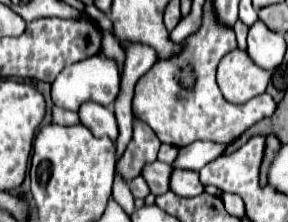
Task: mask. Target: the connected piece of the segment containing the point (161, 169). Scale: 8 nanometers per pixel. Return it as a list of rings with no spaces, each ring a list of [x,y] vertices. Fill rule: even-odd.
[[[159,160],[145,164],[141,170],[141,176],[145,178],[151,194],[165,194],[169,190],[169,176],[171,176],[171,166],[163,164]]]

